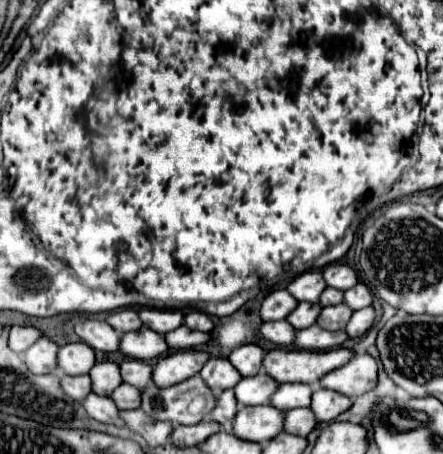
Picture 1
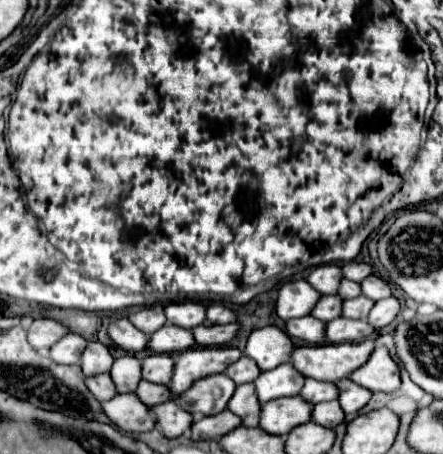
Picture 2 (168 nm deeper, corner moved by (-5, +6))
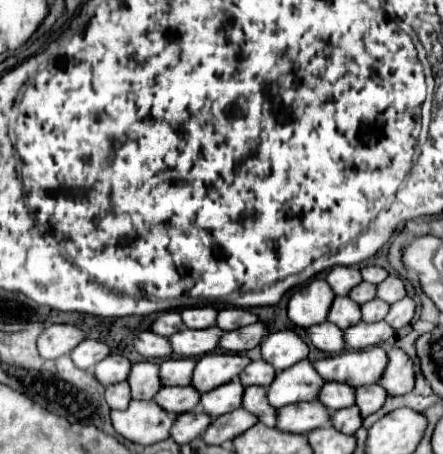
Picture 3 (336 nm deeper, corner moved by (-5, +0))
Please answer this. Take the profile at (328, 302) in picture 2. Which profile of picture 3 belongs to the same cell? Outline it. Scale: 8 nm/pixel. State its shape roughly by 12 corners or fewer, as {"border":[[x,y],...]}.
{"border":[[336,297],[328,321],[340,329],[362,321],[360,305]]}

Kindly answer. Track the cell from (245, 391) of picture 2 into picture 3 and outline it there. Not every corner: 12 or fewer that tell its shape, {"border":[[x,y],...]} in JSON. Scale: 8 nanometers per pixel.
{"border":[[246,387],[242,407],[274,427],[278,409],[270,407],[266,387]]}

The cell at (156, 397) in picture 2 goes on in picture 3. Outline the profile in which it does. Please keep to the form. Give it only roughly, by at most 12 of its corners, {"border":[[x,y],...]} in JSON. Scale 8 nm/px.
{"border":[[164,387],[154,401],[168,413],[194,411],[194,387]]}

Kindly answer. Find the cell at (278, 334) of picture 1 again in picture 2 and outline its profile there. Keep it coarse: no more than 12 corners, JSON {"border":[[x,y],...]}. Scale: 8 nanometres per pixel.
{"border":[[306,315],[286,321],[286,333],[324,343],[324,323]]}

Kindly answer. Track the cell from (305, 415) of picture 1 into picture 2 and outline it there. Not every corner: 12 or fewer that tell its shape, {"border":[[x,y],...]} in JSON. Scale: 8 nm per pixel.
{"border":[[338,401],[316,403],[312,421],[336,427],[344,421]]}

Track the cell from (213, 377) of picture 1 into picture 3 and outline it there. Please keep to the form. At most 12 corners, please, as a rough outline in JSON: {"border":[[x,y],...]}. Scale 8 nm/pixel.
{"border":[[264,359],[252,361],[240,381],[268,387],[274,381],[274,367]]}

